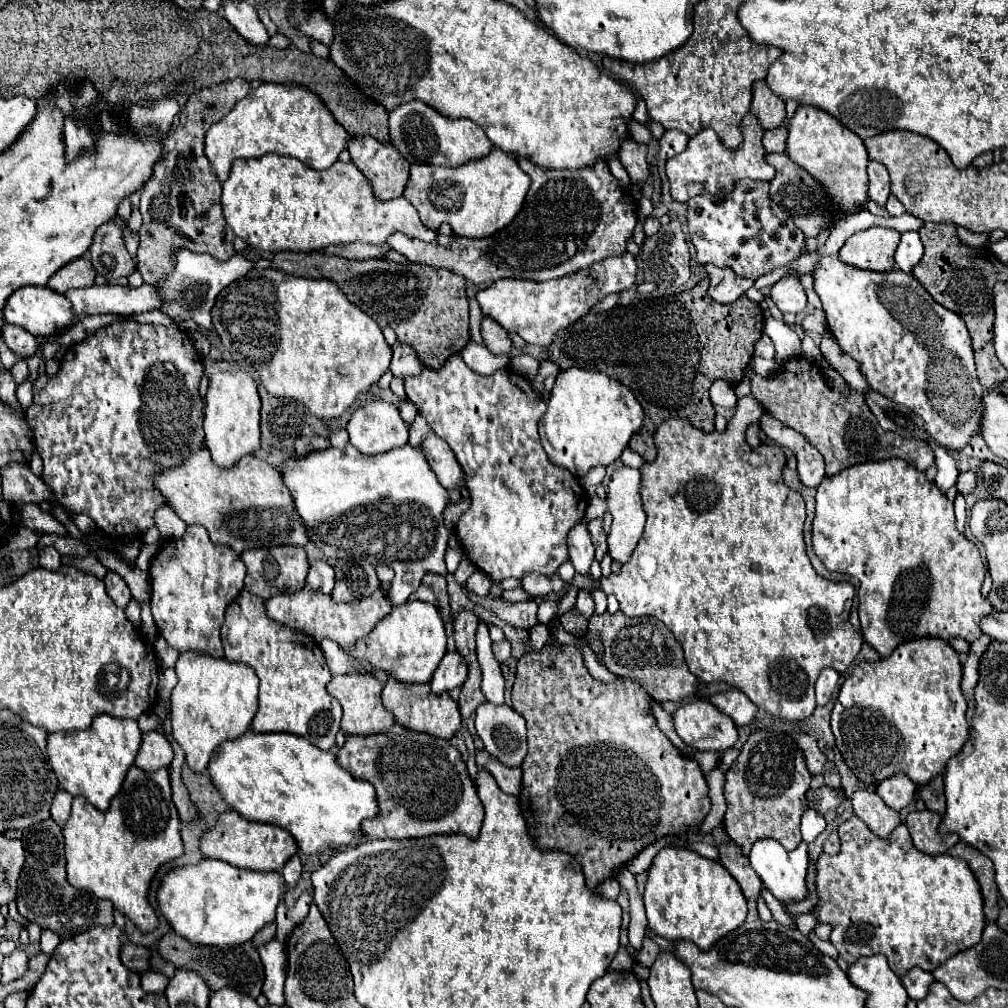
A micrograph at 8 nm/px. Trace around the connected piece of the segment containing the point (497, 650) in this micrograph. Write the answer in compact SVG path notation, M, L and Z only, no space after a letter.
M504 639L500 643L494 643L492 645L492 651L494 651L494 657L498 663L504 663L508 657L510 657L510 641Z

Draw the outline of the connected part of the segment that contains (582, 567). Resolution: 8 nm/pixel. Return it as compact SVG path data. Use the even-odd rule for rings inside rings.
M586 521L578 523L568 537L570 561L580 575L590 575L590 563L594 559L594 545L590 541L590 533L586 529Z

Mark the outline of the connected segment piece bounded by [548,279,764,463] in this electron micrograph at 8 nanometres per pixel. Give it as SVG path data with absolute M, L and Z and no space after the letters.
M704 279L694 289L674 297L642 301L628 307L614 307L600 315L584 315L580 321L576 321L554 337L552 345L548 347L548 355L550 361L558 363L564 371L570 367L604 371L612 379L632 389L644 409L644 423L632 435L630 449L640 453L644 461L650 463L658 453L654 443L654 431L666 419L684 417L702 431L714 431L714 407L708 389L720 377L730 377L730 381L742 381L748 363L752 363L754 345L762 335L762 327L764 317L758 303L752 303L742 295L732 305L718 305L714 303L714 299L710 299L708 279Z

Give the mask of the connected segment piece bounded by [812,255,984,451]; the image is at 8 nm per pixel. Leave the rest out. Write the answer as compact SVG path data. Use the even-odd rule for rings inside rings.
M834 255L820 259L812 275L814 291L824 305L832 335L838 339L842 351L856 359L872 391L878 391L894 403L918 413L924 419L926 433L948 451L960 451L970 443L972 437L980 435L984 387L976 375L974 351L962 317L940 307L912 275L906 275L898 269L890 273L862 271L842 263L838 255Z

